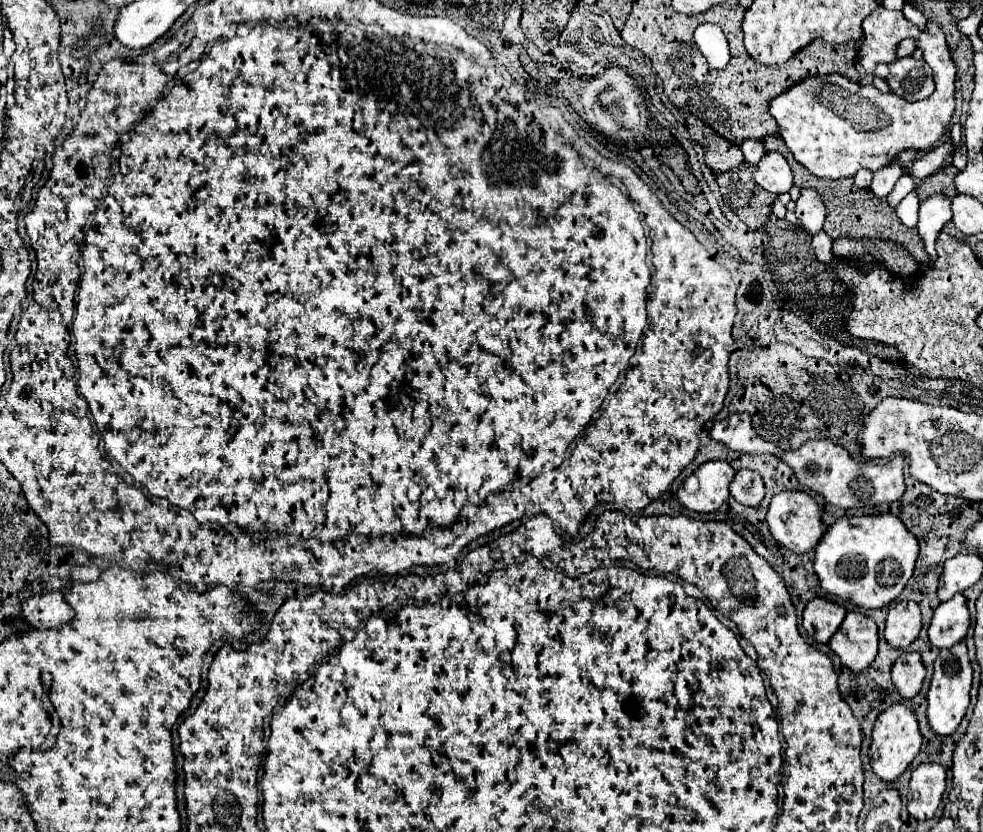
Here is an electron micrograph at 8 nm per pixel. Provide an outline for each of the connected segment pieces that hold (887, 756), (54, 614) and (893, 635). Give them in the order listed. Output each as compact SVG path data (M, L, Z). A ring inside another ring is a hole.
M894 703L884 713L878 715L874 731L872 731L872 749L878 749L878 753L880 753L880 757L872 763L874 773L886 783L898 779L908 769L908 765L914 761L914 757L918 755L920 745L922 745L922 733L918 729L916 713L910 707L906 707L904 703Z
M34 595L22 603L22 615L28 625L36 629L58 629L70 623L72 607L62 599L62 595Z
M898 601L890 607L886 617L884 637L892 647L904 649L912 641L916 641L922 629L920 607L914 601Z

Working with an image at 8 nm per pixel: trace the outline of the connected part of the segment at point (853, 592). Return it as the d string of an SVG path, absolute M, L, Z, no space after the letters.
M892 513L842 517L822 535L816 547L814 569L822 589L830 597L850 601L864 609L878 609L892 603L914 573L918 541Z

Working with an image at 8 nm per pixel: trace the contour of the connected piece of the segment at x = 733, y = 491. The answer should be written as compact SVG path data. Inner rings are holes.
M746 469L738 471L734 481L730 483L730 495L742 505L748 505L748 507L760 505L760 501L766 495L762 477L756 471L746 471Z

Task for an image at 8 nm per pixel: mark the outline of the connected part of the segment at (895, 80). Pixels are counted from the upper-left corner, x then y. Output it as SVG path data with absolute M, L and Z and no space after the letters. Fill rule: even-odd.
M914 57L892 61L886 83L890 85L892 93L904 97L906 101L922 101L934 91L932 69L926 65L926 61Z

